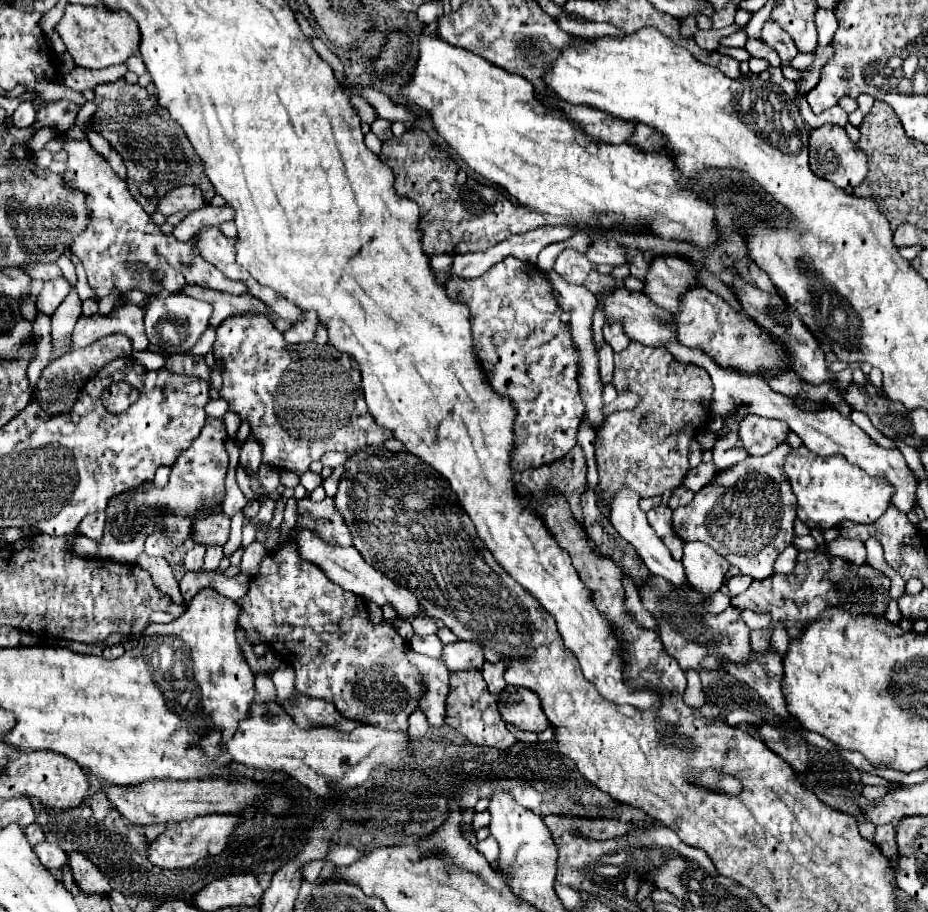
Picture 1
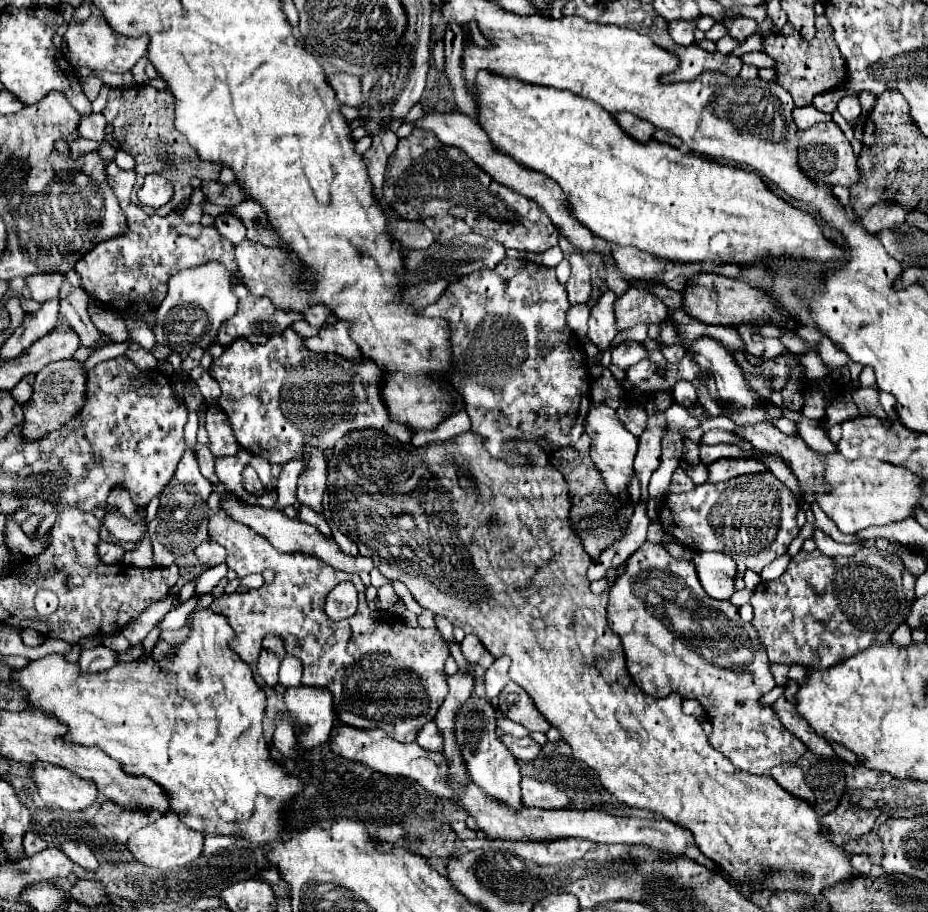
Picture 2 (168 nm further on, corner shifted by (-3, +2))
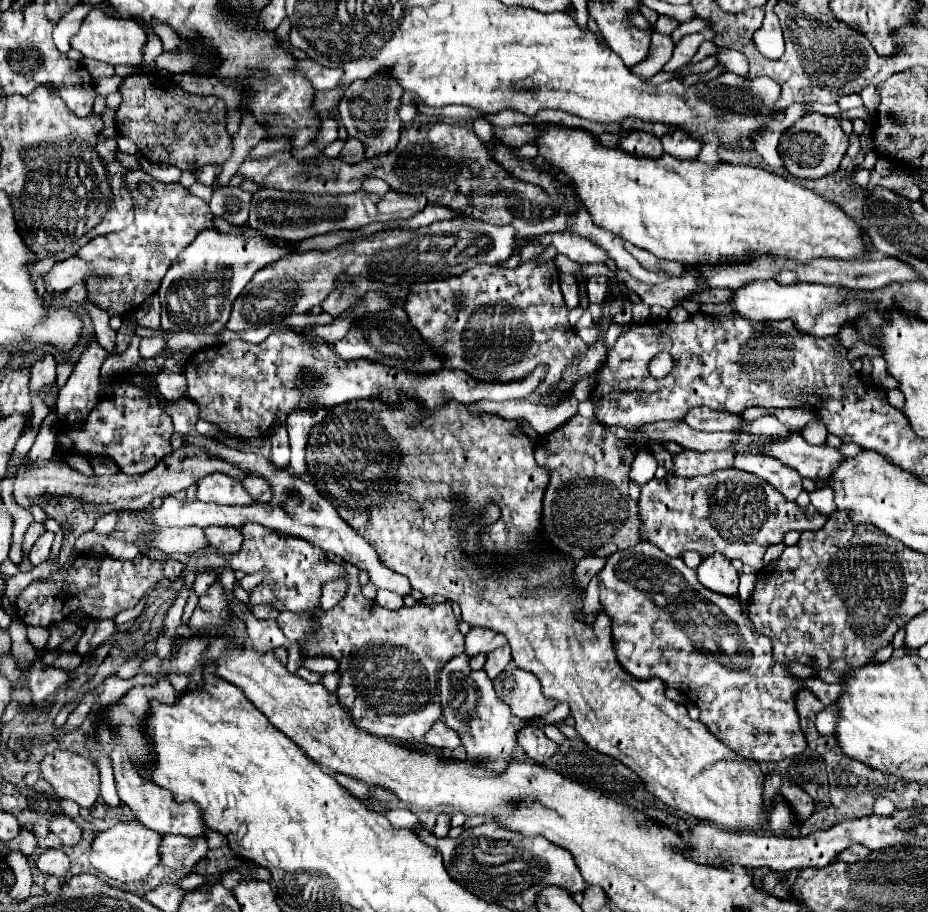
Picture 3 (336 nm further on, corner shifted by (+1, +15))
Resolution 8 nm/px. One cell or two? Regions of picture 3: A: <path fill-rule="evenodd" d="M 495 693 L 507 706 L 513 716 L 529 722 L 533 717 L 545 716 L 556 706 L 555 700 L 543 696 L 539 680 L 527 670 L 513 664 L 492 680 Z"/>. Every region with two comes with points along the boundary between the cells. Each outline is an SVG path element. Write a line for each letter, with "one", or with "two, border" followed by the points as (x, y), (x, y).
A: one

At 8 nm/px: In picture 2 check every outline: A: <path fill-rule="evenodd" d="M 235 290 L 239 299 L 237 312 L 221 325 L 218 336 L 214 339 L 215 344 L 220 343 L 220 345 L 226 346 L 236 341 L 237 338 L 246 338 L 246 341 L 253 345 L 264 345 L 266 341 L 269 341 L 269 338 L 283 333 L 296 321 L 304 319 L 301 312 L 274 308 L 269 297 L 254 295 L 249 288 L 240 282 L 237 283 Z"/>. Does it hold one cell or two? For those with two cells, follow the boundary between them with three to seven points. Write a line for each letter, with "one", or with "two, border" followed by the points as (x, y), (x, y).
A: one

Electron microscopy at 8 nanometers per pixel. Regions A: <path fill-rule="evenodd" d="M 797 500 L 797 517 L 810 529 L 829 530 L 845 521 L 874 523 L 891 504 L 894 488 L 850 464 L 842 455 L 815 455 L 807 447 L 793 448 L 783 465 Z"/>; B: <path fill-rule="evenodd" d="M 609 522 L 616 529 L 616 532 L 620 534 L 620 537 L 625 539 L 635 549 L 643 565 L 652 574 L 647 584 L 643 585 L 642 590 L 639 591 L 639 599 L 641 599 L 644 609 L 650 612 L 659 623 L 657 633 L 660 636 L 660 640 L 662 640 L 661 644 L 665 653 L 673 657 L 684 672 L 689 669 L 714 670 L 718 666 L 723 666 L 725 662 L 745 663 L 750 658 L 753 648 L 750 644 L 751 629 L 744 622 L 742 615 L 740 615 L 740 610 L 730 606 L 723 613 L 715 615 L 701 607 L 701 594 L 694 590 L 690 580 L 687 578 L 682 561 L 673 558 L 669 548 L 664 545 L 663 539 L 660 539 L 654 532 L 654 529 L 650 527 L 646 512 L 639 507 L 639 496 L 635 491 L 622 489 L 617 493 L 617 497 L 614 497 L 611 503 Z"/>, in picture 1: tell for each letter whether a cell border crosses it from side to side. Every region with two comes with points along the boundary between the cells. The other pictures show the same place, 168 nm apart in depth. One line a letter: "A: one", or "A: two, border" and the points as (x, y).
A: one
B: two, border (652, 576), (661, 576), (673, 586), (693, 590)

